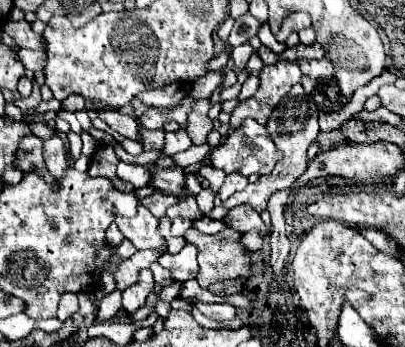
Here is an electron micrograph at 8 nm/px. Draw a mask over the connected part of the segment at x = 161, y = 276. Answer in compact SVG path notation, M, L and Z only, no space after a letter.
M154 263L154 265L152 265L152 273L154 273L156 283L158 283L158 285L162 285L162 287L168 287L168 285L172 285L172 283L174 283L174 281L172 281L172 277L170 277L170 271L166 271L160 263Z

